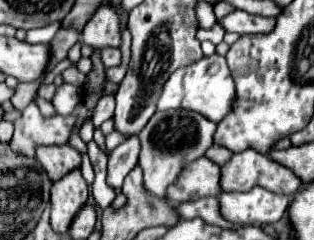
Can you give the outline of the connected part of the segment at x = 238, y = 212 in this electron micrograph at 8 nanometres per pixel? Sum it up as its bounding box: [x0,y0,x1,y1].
[220,186,288,224]

